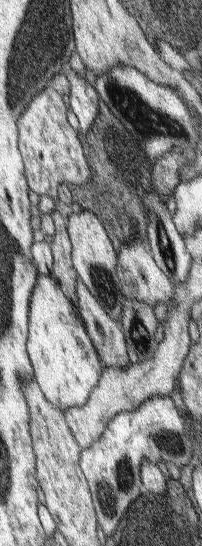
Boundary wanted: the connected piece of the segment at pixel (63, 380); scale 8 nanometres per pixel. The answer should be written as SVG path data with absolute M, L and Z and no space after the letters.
M40 274L35 287L30 308L28 350L39 386L51 404L58 405L64 411L89 403L106 368L101 364L102 358L85 328L78 307L52 276Z

